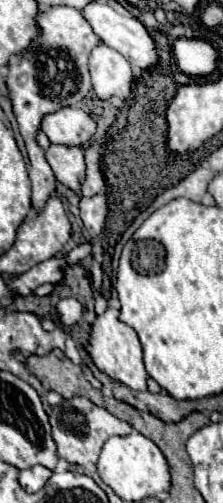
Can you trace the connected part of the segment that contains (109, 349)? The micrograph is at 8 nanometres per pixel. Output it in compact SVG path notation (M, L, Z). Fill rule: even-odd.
M107 308L101 316L95 318L91 332L89 332L89 340L85 344L87 354L91 356L93 364L105 372L111 380L117 380L133 390L145 390L145 380L147 380L147 372L143 366L143 350L137 338L137 332L129 326L125 326L123 322L119 322L119 310L115 308Z

